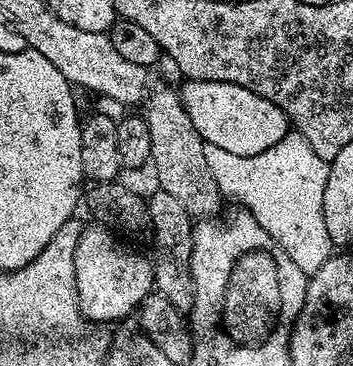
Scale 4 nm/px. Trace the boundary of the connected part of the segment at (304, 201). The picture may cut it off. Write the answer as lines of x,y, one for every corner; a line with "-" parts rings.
290,130
282,140
275,142
275,146
271,146
271,150
263,150
263,154
227,154
227,150
219,150
219,146
210,144
206,144
205,153
207,166
211,166
211,174
222,197
229,199
230,196
237,200
233,202
251,213
255,222
259,222
259,226
263,226
263,230
267,230
267,234
271,234
271,238
279,242
279,246
283,246
287,258
291,258
291,262
295,262
299,270
312,274
319,270
319,266
323,266
323,262
327,262
329,256
334,255
335,245
327,234
327,222
323,222
323,190
327,190
330,161
319,158
319,154
311,150
311,142
307,142
307,138
303,138
295,130

